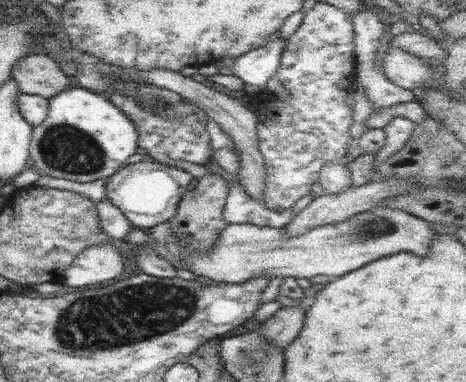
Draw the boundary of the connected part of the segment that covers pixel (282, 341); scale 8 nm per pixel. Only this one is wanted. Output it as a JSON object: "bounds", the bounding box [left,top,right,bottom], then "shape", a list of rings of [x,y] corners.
{"bounds":[260,303,308,350],"shape":[[[308,303],[303,306],[281,307],[264,321],[260,330],[265,338],[285,350],[300,334],[304,326]]]}

